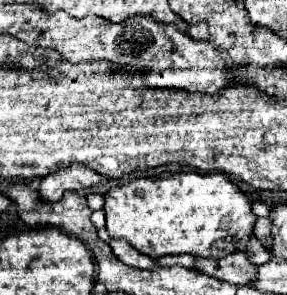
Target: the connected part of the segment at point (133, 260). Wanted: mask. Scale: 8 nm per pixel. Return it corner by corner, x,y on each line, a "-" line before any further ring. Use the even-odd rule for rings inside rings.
111,239
109,241
109,247
113,249
113,253
117,255
117,259
119,261
123,261
125,265
129,265
129,267
137,267
137,269
149,269
149,267
153,267
153,265
157,265
157,261
153,259
149,259
149,257
145,257
145,255
141,255
137,249
133,249
125,239

